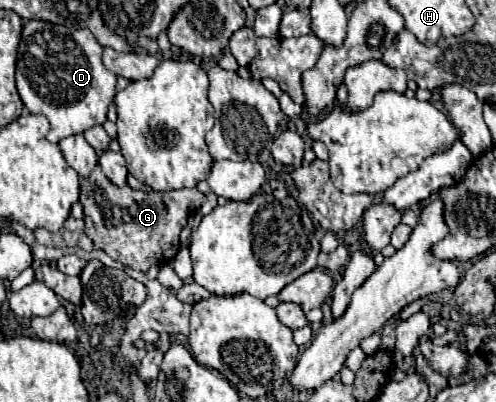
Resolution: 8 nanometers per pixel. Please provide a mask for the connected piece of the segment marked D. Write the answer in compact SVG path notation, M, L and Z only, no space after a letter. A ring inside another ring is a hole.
M27 20L23 24L19 54L17 54L17 90L31 114L47 116L51 128L49 142L59 142L71 134L83 134L87 128L103 124L107 120L107 108L115 98L117 76L103 66L103 46L87 32L87 28L67 28L61 24L47 24L43 20Z

